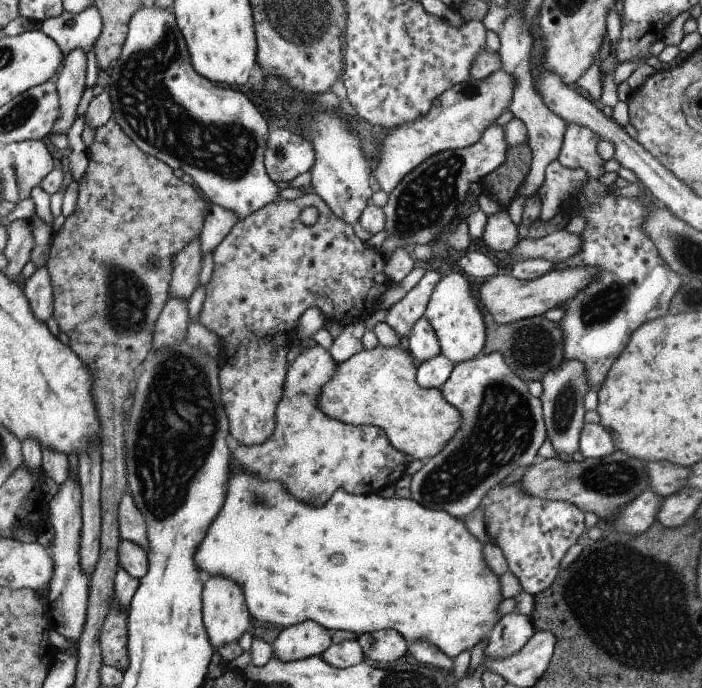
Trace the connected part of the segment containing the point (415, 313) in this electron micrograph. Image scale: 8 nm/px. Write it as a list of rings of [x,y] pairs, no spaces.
[[[438,269],[428,270],[420,282],[404,298],[388,309],[385,322],[400,337],[408,336],[414,323],[424,317],[430,297],[442,277]]]

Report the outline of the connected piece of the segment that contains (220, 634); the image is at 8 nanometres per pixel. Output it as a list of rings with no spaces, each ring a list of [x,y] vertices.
[[[212,576],[210,586],[206,586],[206,600],[204,600],[204,623],[214,650],[218,645],[238,641],[246,631],[250,631],[250,614],[244,602],[242,588],[226,576]]]

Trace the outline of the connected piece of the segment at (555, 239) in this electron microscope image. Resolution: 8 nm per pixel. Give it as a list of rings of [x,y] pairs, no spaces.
[[[566,229],[538,239],[519,240],[512,251],[509,251],[505,259],[499,263],[519,262],[530,257],[540,257],[555,263],[563,263],[573,257],[583,245],[583,236],[578,233],[568,232]]]

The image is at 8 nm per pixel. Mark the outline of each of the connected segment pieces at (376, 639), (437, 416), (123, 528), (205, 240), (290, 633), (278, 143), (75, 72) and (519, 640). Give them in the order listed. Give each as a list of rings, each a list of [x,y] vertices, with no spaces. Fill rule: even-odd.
[[[396,630],[363,633],[356,640],[363,648],[365,656],[374,662],[390,664],[390,662],[402,658],[409,651],[409,643]]]
[[[378,345],[339,362],[337,373],[325,384],[319,407],[330,418],[349,425],[379,426],[395,449],[425,461],[436,456],[459,431],[461,412],[442,394],[441,388],[424,388],[417,381],[415,358],[408,350]]]
[[[129,492],[124,493],[118,503],[118,522],[121,538],[138,543],[147,552],[146,521]]]
[[[215,206],[206,217],[205,225],[202,226],[201,251],[204,255],[214,250],[226,235],[238,224],[239,214],[236,211]]]
[[[312,620],[284,628],[272,644],[273,655],[283,661],[297,661],[322,655],[332,645],[332,636]]]
[[[282,127],[270,133],[265,150],[265,167],[276,184],[290,183],[298,175],[310,172],[314,163],[313,146],[295,130]]]
[[[77,48],[65,56],[64,68],[54,79],[61,98],[61,116],[53,132],[67,133],[76,119],[76,108],[82,98],[86,82],[86,53]]]
[[[506,598],[500,602],[500,613],[503,617],[495,626],[493,636],[484,650],[486,657],[503,659],[517,652],[535,633],[535,626],[530,615],[519,615],[514,598]]]

